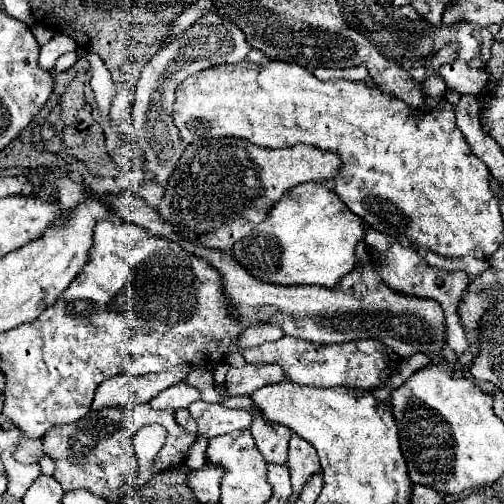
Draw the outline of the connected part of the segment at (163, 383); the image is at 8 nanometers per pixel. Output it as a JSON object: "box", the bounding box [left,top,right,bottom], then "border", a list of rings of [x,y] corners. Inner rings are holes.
{"box":[90,368,190,410],"border":[[[190,368],[166,370],[160,374],[146,374],[142,378],[132,376],[116,376],[96,390],[96,398],[90,410],[102,410],[112,406],[130,406],[130,404],[146,404],[164,388],[170,388],[178,382],[184,382]]]}

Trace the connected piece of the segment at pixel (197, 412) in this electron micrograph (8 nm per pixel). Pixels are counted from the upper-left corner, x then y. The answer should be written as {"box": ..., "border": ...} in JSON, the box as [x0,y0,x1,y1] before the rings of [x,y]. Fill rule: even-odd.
{"box":[190,404,234,438],"border":[[[210,404],[210,406],[190,406],[190,414],[194,416],[198,424],[198,434],[212,438],[216,434],[232,432],[232,418],[234,414],[220,414],[220,406]]]}

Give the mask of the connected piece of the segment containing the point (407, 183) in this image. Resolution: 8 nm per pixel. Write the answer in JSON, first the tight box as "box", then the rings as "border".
{"box":[174,60,502,260],"border":[[[242,60],[238,64],[212,66],[186,78],[176,90],[174,124],[184,142],[238,136],[264,148],[284,148],[302,142],[338,152],[342,168],[336,180],[330,182],[330,188],[372,230],[394,238],[402,246],[426,248],[446,258],[474,256],[486,260],[502,244],[502,216],[498,198],[490,188],[490,172],[482,160],[470,154],[468,142],[454,124],[452,104],[414,116],[400,98],[384,94],[378,88],[368,88],[362,82],[322,82],[310,70],[290,62],[266,60],[252,64]]]}

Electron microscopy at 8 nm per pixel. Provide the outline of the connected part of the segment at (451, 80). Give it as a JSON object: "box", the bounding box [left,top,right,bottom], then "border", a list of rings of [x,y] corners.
{"box":[438,60,488,94],"border":[[[462,60],[440,66],[438,74],[446,82],[448,92],[460,94],[478,94],[488,82],[488,74],[484,72],[484,68],[470,68]]]}

